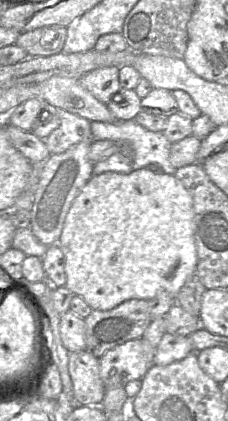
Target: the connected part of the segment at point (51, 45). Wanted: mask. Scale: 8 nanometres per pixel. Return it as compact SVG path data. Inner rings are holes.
M44 26L19 35L16 45L24 49L29 57L51 56L62 52L67 37L67 28L63 26Z

